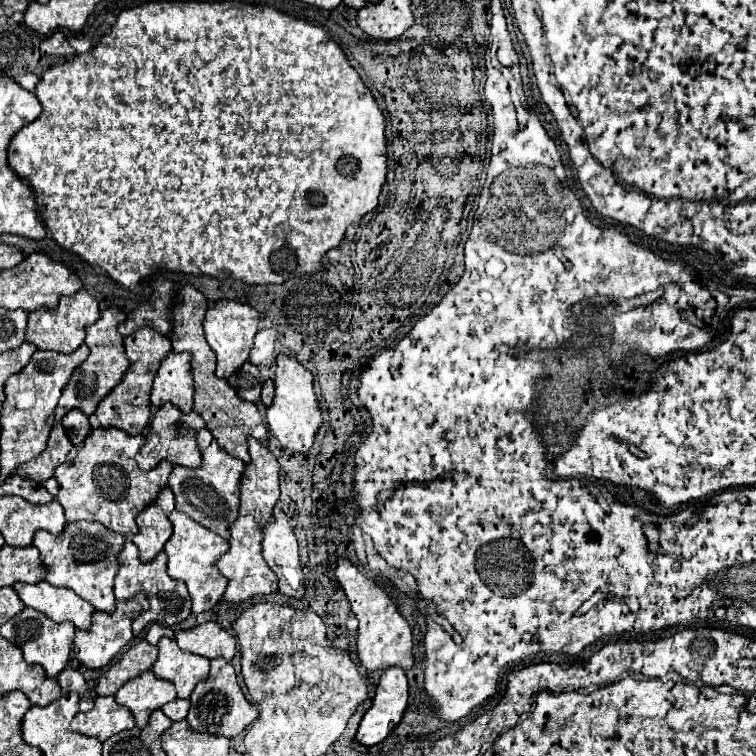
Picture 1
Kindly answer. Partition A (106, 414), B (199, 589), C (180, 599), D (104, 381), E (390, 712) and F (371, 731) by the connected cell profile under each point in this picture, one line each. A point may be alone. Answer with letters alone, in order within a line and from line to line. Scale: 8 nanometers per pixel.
A
B
C
D
E F

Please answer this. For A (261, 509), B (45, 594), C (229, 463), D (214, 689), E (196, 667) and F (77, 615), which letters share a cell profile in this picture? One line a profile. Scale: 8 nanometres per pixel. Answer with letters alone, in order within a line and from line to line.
A
B F
C
D
E

